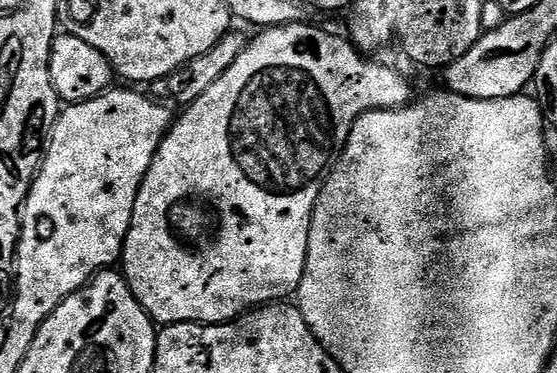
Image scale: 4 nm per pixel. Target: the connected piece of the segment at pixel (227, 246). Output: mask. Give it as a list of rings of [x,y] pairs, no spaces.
[[[308,21],[266,27],[257,35],[260,35],[257,39],[249,38],[245,42],[242,53],[238,53],[238,61],[234,61],[234,65],[230,65],[230,69],[226,69],[226,73],[222,73],[222,77],[218,77],[218,81],[214,81],[214,85],[210,85],[210,89],[206,89],[202,97],[187,104],[181,110],[184,111],[181,115],[179,112],[172,127],[164,134],[158,153],[154,153],[154,161],[150,161],[150,169],[138,189],[130,229],[124,238],[122,274],[128,280],[128,288],[132,290],[134,297],[144,306],[145,313],[157,324],[229,323],[231,319],[240,318],[249,309],[295,296],[306,269],[310,225],[316,202],[330,168],[344,150],[352,127],[358,117],[368,111],[400,107],[413,98],[411,85],[394,68],[387,67],[384,63],[375,63],[372,60],[375,58],[365,57],[347,38],[339,39],[320,27],[311,27]]]

